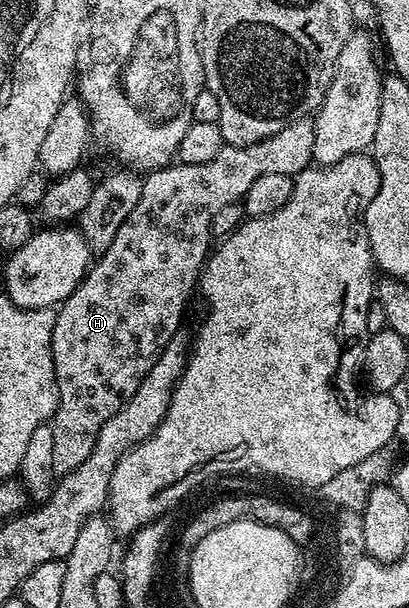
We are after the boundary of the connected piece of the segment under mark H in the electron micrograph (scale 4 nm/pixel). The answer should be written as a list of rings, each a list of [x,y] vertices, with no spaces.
[[[306,118],[296,120],[294,124],[283,126],[283,130],[279,130],[279,134],[269,136],[255,144],[248,144],[246,148],[226,144],[224,148],[219,150],[219,154],[215,154],[215,158],[211,158],[211,162],[199,162],[198,164],[174,162],[163,168],[152,169],[142,179],[139,202],[135,205],[135,210],[131,210],[131,214],[127,216],[127,222],[123,222],[123,226],[119,226],[119,234],[115,234],[115,239],[109,243],[107,250],[100,253],[98,260],[101,261],[98,264],[96,261],[90,267],[85,274],[84,280],[81,281],[81,285],[56,309],[55,326],[51,330],[51,354],[55,362],[59,402],[57,403],[57,409],[53,412],[51,431],[54,434],[52,453],[54,455],[54,470],[57,474],[75,470],[75,466],[81,465],[87,459],[87,454],[91,454],[91,450],[95,450],[95,438],[99,438],[99,430],[103,426],[103,422],[107,422],[107,418],[114,416],[127,402],[127,398],[131,398],[131,394],[135,394],[135,390],[139,390],[139,382],[143,382],[143,378],[147,378],[147,370],[151,370],[151,366],[155,366],[155,362],[159,358],[159,354],[163,354],[167,342],[171,342],[171,338],[176,332],[182,331],[181,319],[185,316],[185,307],[189,304],[189,295],[195,292],[198,287],[199,277],[204,269],[207,253],[211,248],[211,243],[209,244],[209,240],[211,241],[210,228],[215,214],[222,210],[223,206],[228,206],[237,201],[244,201],[251,182],[255,182],[255,178],[263,178],[263,174],[287,174],[294,177],[297,173],[302,172],[304,168],[310,167],[314,163],[314,150],[315,130],[313,129],[313,120]]]

